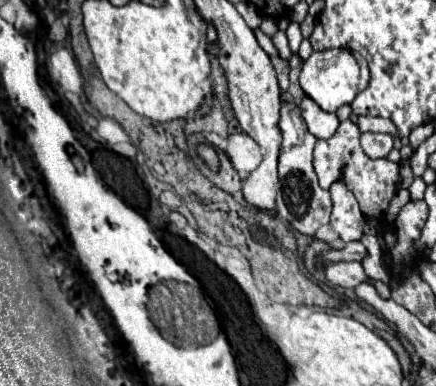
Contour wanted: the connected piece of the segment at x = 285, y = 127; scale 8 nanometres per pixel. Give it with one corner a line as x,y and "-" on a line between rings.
282,102
278,128
282,132
282,146
280,146
280,156
278,156
278,198
276,198
278,206
276,206
276,212
294,230
314,238
318,228
322,224
328,224
330,212
332,212
330,192
318,186
318,178
316,178
314,164
312,164
312,152
314,152
316,138
308,132
308,128
300,116
298,104
292,104
292,102

